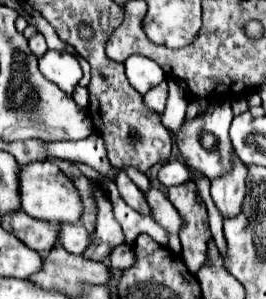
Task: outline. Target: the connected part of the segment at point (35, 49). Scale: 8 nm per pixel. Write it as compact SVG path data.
M35 34L35 36L29 40L29 48L31 48L31 52L33 52L37 58L41 58L41 56L47 52L47 42L45 42L43 34Z

